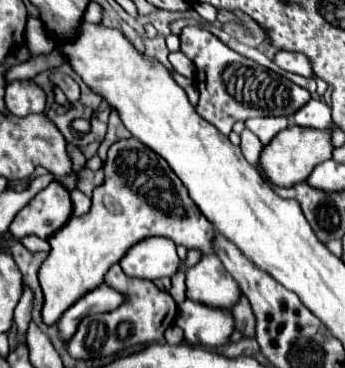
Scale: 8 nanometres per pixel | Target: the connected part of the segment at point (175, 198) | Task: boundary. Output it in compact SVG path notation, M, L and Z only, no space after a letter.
M136 138L114 142L104 162L104 174L104 184L94 188L92 210L82 218L70 218L68 224L48 240L50 254L38 270L38 280L44 288L42 320L46 326L56 324L66 308L100 286L106 270L116 264L128 248L148 236L164 236L202 254L214 252L214 226L190 200L188 190L168 162L148 146Z

